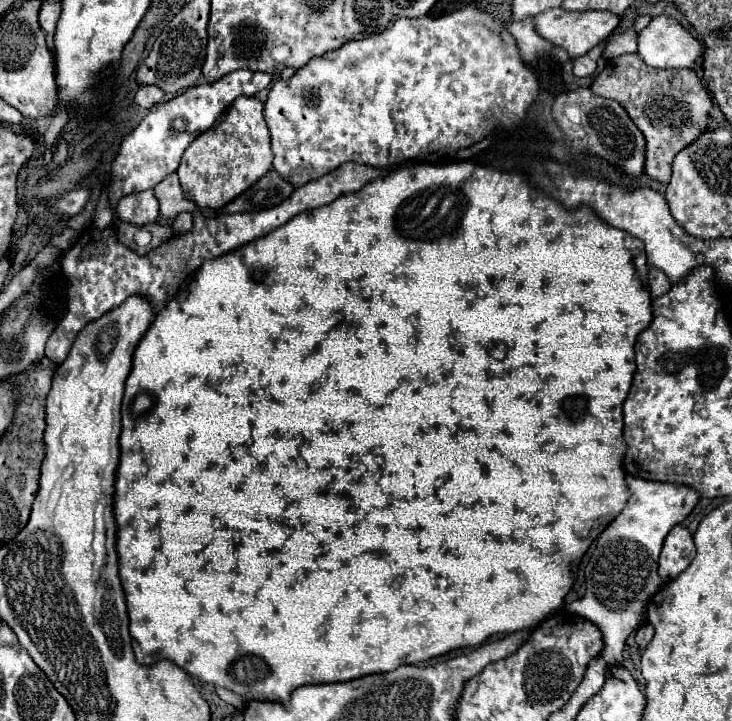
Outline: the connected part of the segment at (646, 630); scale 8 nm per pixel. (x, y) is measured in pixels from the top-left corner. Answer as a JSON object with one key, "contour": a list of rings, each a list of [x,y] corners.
{"contour":[[[644,623],[644,625],[640,625],[640,629],[636,631],[636,643],[638,643],[640,651],[648,647],[648,643],[652,641],[652,637],[654,637],[654,627],[652,627],[650,623]]]}

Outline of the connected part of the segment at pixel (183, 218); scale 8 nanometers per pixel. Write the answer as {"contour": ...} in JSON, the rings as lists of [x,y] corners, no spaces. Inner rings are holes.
{"contour":[[[180,213],[174,219],[174,233],[182,235],[182,233],[188,233],[190,229],[192,229],[192,215],[190,213]]]}

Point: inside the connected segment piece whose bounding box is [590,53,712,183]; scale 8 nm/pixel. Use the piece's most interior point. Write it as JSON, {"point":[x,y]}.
{"point":[670,106]}

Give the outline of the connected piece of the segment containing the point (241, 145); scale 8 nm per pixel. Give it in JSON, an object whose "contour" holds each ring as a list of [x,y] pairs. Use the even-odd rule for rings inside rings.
{"contour":[[[238,97],[208,131],[200,133],[186,149],[178,167],[184,195],[202,209],[222,209],[250,189],[272,167],[270,131],[264,121],[264,103],[256,97]]]}

